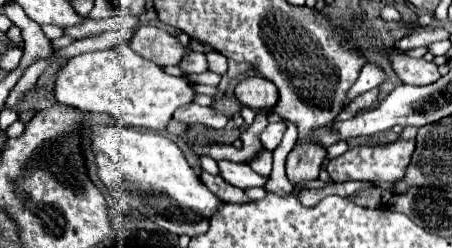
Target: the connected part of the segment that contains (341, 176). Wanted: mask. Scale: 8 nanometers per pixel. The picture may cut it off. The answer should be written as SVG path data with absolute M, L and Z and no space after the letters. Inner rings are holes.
M397 140L395 144L375 146L375 148L367 148L367 146L349 148L343 156L339 156L327 164L327 172L329 172L331 180L335 180L335 182L347 182L347 180L397 182L397 180L403 180L407 166L411 164L413 148L415 148L415 140Z

